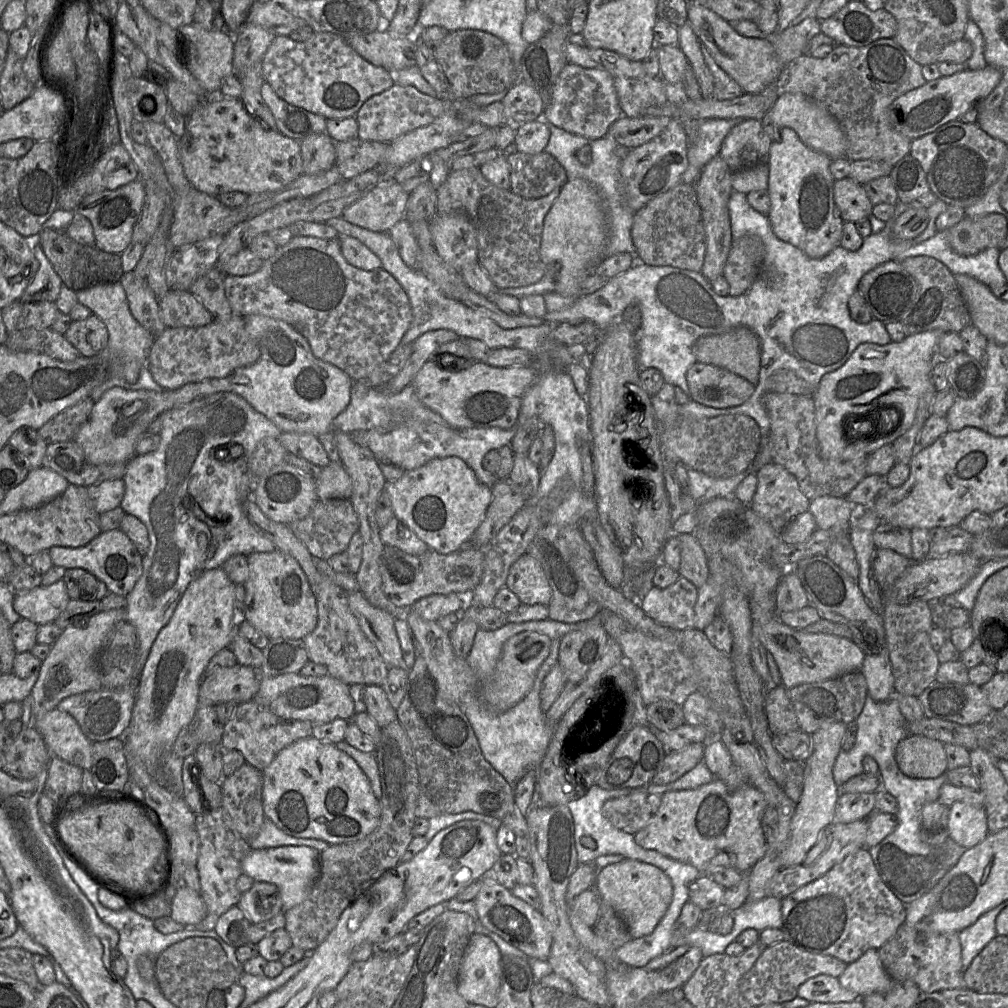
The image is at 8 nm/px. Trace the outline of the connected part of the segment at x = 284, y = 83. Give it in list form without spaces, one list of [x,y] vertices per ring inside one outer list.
[[[314,32],[303,42],[276,35],[262,59],[264,80],[287,103],[326,119],[355,117],[362,104],[394,85],[392,74],[359,56],[343,37]]]

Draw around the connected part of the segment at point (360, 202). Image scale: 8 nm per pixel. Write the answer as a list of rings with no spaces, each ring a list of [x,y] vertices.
[[[395,181],[381,184],[347,207],[341,217],[374,232],[388,232],[404,218],[409,193]]]

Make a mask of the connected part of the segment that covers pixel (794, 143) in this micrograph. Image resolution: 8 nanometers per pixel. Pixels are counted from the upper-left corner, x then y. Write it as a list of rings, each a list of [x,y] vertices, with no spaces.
[[[782,127],[780,138],[771,143],[768,156],[768,194],[771,208],[768,218],[774,234],[807,256],[819,259],[840,246],[844,221],[834,202],[834,182],[830,172],[832,159],[801,141],[791,128]]]

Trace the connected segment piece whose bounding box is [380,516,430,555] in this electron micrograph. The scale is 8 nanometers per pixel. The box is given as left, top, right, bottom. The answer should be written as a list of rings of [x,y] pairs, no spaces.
[[[395,516],[380,531],[385,546],[393,546],[412,555],[422,555],[430,548],[402,521]]]

